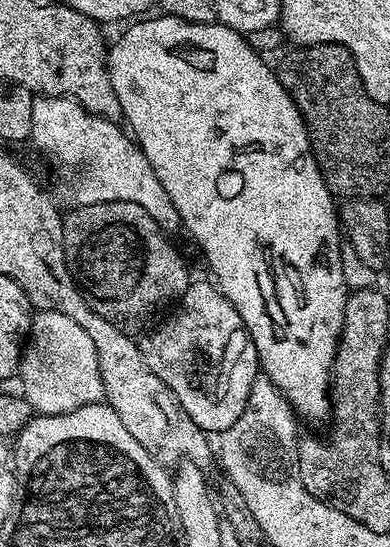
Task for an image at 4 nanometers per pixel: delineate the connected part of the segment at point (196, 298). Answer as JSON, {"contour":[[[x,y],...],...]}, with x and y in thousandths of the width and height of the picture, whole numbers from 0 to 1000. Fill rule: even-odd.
{"contour":[[[492,514],[479,532],[459,543],[446,561],[449,576],[423,583],[377,620],[364,620],[362,638],[372,665],[382,665],[395,684],[413,687],[495,775],[513,779],[523,790],[569,790],[608,775],[638,731],[638,709],[649,709],[649,695],[667,689],[669,678],[659,636],[608,563],[562,532],[549,514],[528,514]]]}

